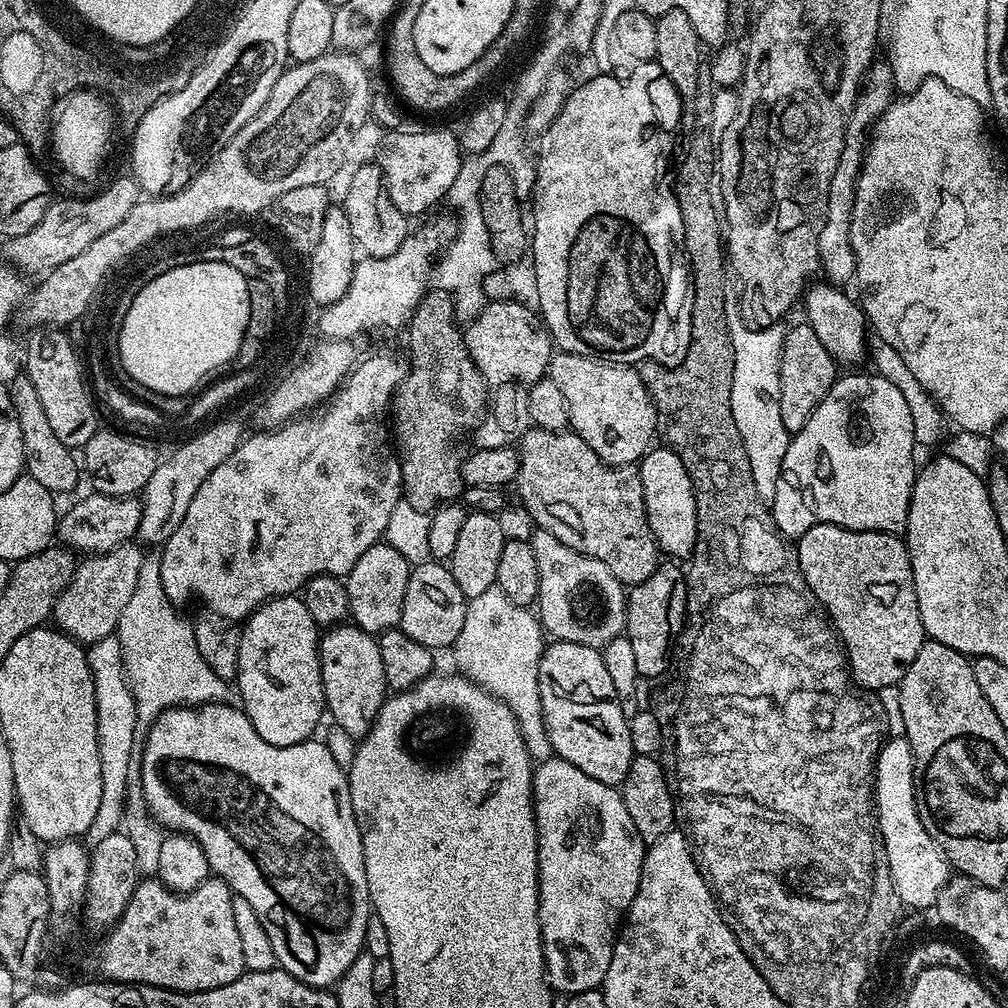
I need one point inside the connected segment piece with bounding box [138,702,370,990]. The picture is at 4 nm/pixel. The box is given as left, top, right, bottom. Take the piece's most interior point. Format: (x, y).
(276, 823)

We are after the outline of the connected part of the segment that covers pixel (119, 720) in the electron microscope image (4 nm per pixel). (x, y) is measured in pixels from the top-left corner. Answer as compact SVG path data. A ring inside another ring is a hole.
M115 634L102 638L90 645L87 653L90 674L94 678L94 698L96 699L96 709L98 710L98 756L102 758L102 799L99 802L98 810L94 814L94 822L90 822L90 830L84 833L82 837L85 845L93 846L115 832L121 831L120 823L124 814L128 775L130 774L130 766L134 762L134 753L138 748L138 737L136 734L134 694L128 685L126 670L122 662L122 646L118 642L118 638Z

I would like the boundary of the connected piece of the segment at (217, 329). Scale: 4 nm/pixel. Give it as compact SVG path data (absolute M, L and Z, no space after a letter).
M195 263L194 266L178 266L178 271L160 275L160 280L148 284L148 288L138 290L136 304L130 305L127 321L122 322L122 330L117 340L120 361L142 386L167 396L188 396L191 388L201 387L204 372L216 372L218 361L224 361L226 354L232 353L234 338L240 337L240 328L247 327L250 318L250 292L245 278L234 267L214 263Z

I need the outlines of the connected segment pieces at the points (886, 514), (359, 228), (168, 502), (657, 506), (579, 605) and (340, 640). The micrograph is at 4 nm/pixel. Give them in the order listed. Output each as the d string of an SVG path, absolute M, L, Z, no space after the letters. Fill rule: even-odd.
M875 374L841 375L810 414L810 422L788 441L778 486L770 502L776 531L785 538L799 538L815 524L837 524L855 532L907 533L910 498L918 471L916 451L914 418L910 418L910 406L906 406L898 386Z
M379 163L364 164L353 170L352 177L348 180L348 189L344 192L342 207L350 218L350 230L356 240L357 249L364 251L365 248L369 257L382 260L394 254L410 234L409 217L404 216L402 210L394 206L394 202L390 202L390 194L386 190Z
M220 418L217 424L209 426L205 432L192 436L181 448L176 448L168 457L157 463L154 475L146 485L142 493L142 518L140 519L140 531L138 540L141 545L156 544L163 546L178 530L178 522L186 518L186 509L189 508L194 494L198 494L198 486L210 478L210 474L240 445L242 433L240 433L239 419Z
M653 446L648 449L646 455L640 457L638 471L642 482L644 517L650 526L650 534L654 534L656 547L665 557L673 561L687 561L696 545L698 510L694 498L694 486L690 482L686 466L682 466L682 458L678 458L673 448Z
M536 528L530 536L530 543L534 550L534 558L538 558L538 582L540 594L538 597L538 619L547 635L552 640L578 642L582 646L603 649L614 637L624 632L624 615L626 614L625 585L620 583L614 574L610 574L610 566L598 562L581 552L575 552L570 546L558 542L554 534L544 528Z
M341 622L329 628L320 638L320 673L322 674L322 690L327 715L332 716L331 723L335 727L346 730L346 734L363 738L374 726L378 718L378 710L382 710L390 689L386 682L386 670L382 670L382 654L380 641L371 632L364 632L351 622Z

